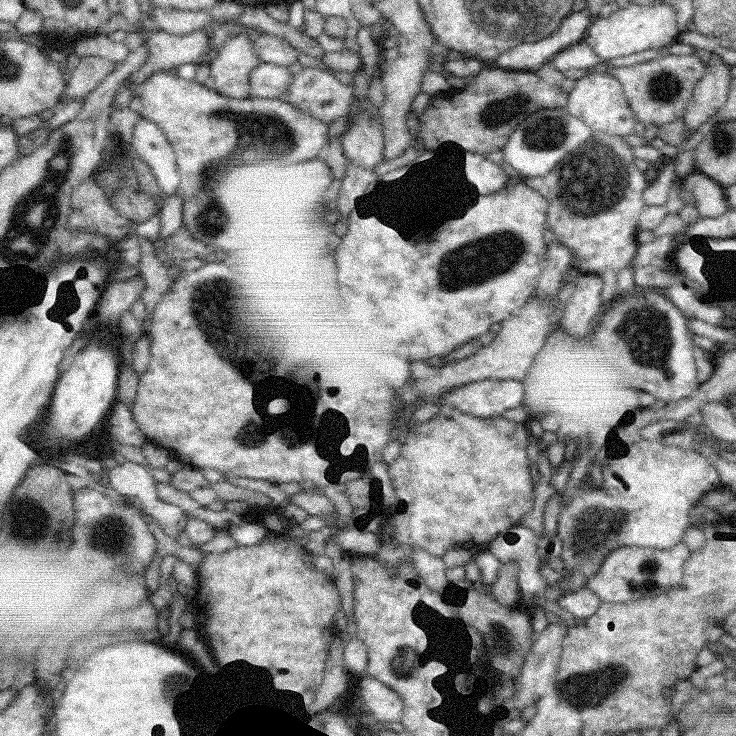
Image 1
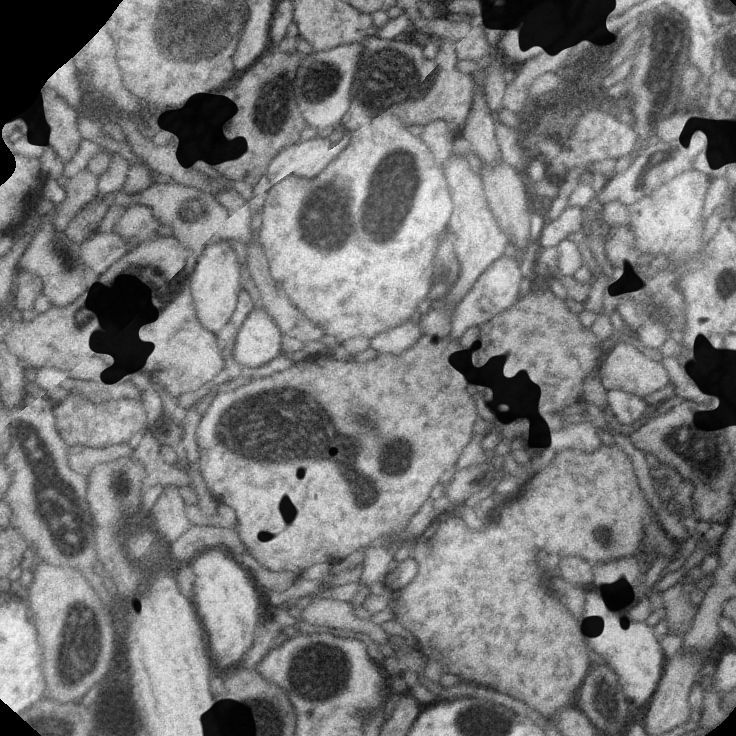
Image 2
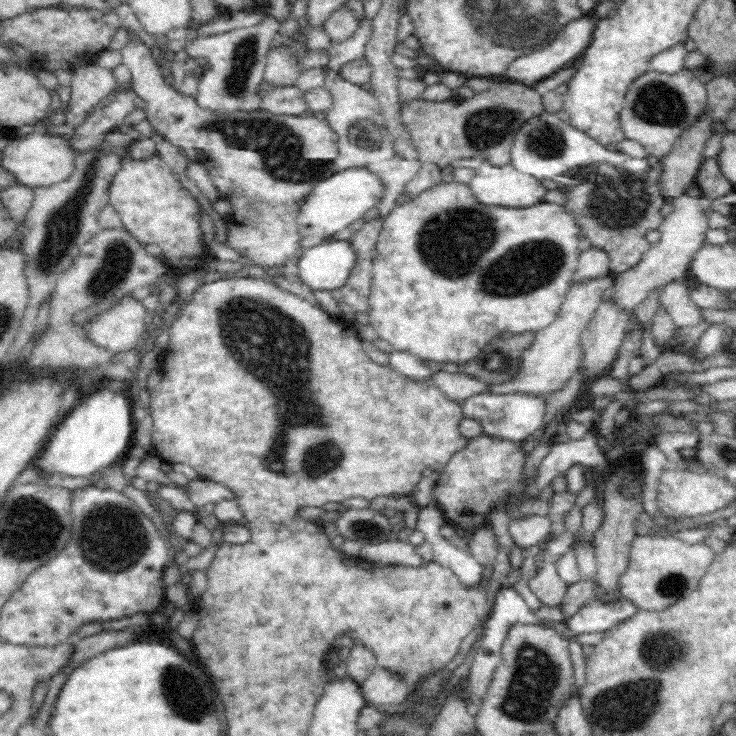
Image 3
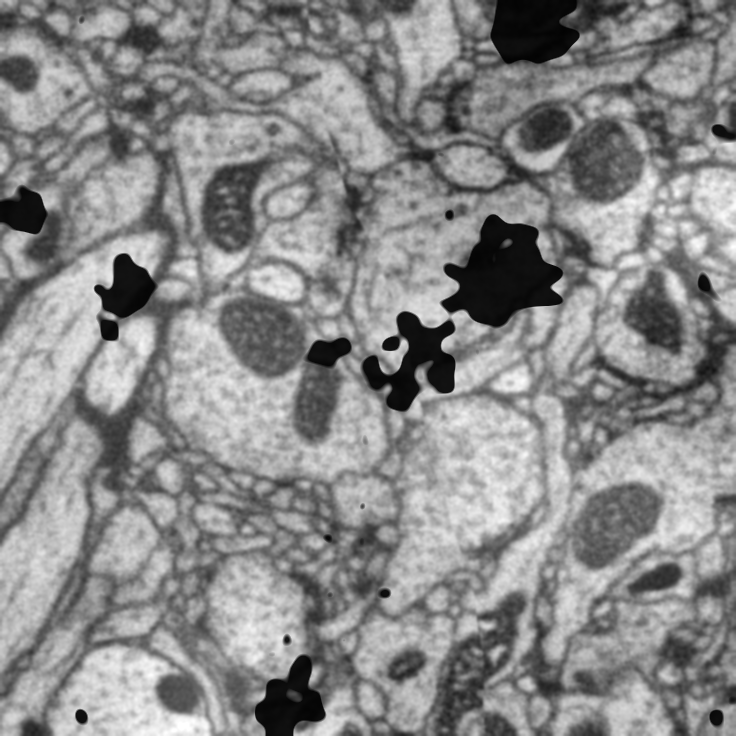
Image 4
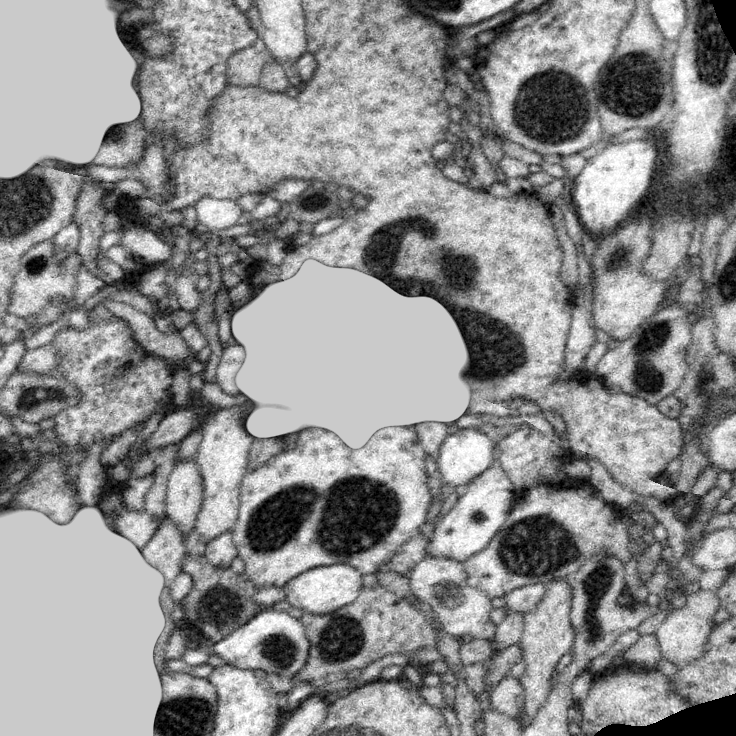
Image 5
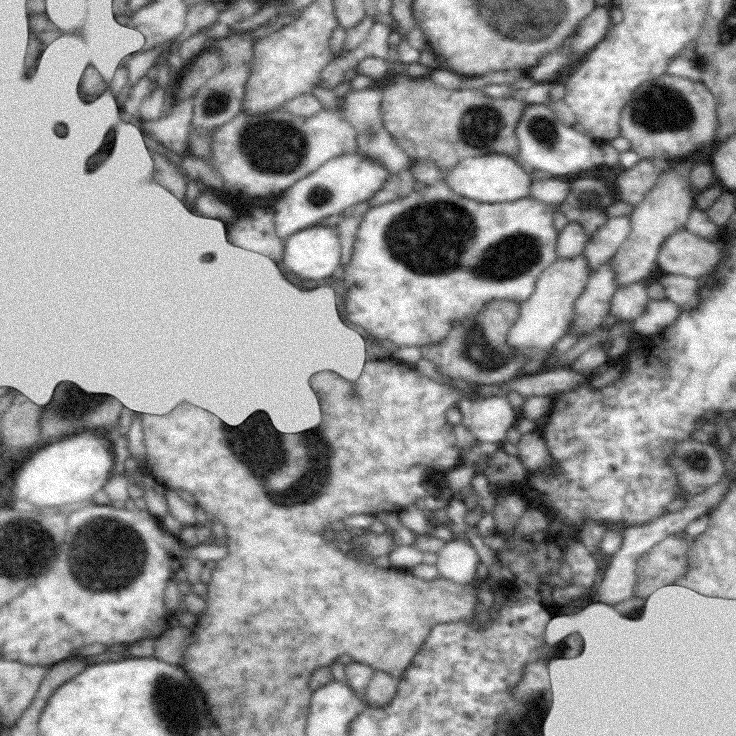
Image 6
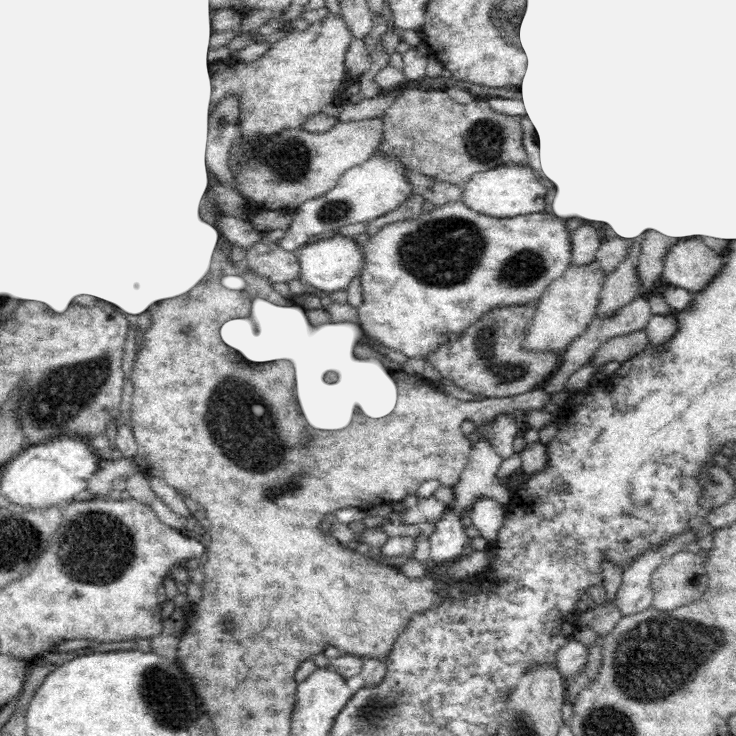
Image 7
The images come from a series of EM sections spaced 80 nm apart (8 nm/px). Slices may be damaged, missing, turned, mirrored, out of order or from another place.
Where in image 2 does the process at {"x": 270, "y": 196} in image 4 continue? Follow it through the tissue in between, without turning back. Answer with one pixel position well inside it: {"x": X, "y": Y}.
{"x": 216, "y": 281}

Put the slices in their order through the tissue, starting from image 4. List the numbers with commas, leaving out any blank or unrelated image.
4, 1, 2, 3, 5, 6, 7

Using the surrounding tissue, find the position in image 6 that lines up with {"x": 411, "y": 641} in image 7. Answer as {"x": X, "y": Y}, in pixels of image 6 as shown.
{"x": 421, "y": 652}

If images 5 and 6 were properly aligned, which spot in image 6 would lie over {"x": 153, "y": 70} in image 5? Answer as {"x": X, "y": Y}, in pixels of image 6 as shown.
{"x": 467, "y": 722}

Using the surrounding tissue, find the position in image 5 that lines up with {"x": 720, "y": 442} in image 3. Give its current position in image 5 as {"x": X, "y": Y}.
{"x": 41, "y": 421}

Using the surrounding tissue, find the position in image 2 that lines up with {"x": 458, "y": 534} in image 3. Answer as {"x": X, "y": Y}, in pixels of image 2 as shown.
{"x": 548, "y": 414}

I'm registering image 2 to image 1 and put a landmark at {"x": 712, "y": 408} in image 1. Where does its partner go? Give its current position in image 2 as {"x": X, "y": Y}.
{"x": 650, "y": 125}

